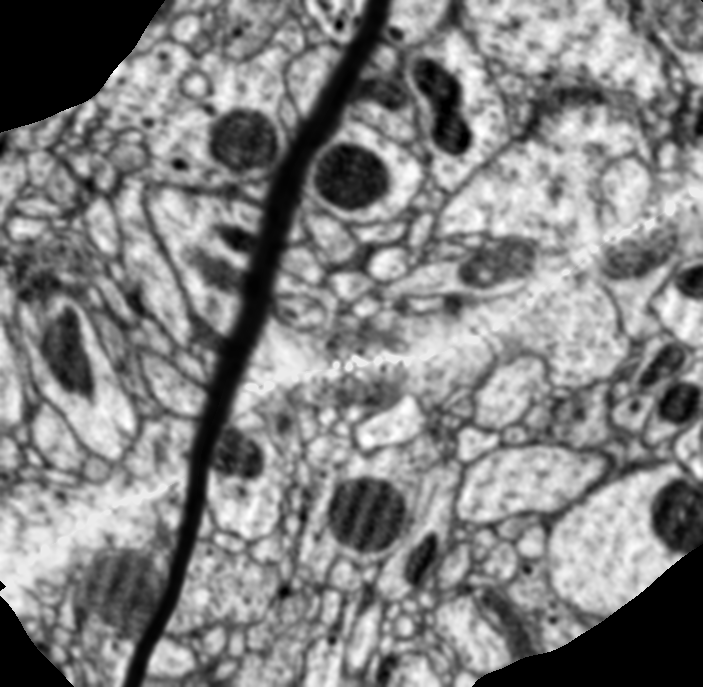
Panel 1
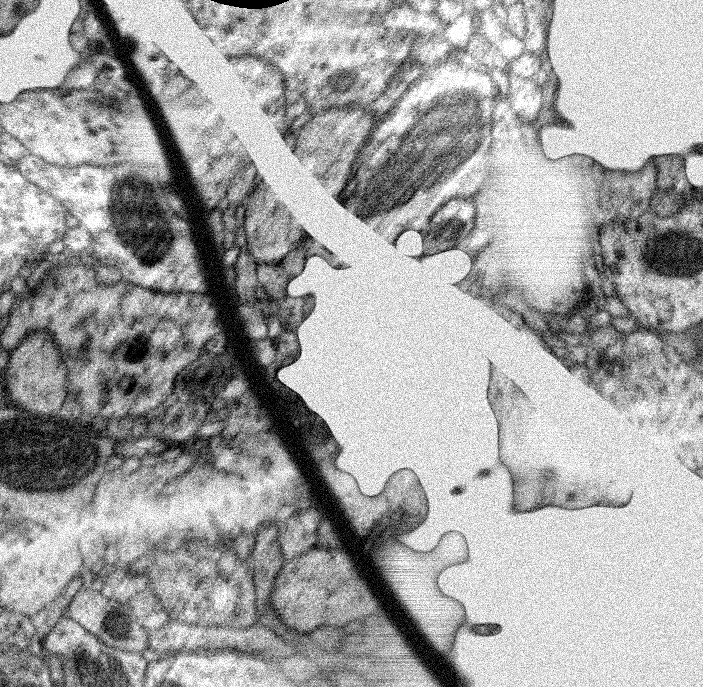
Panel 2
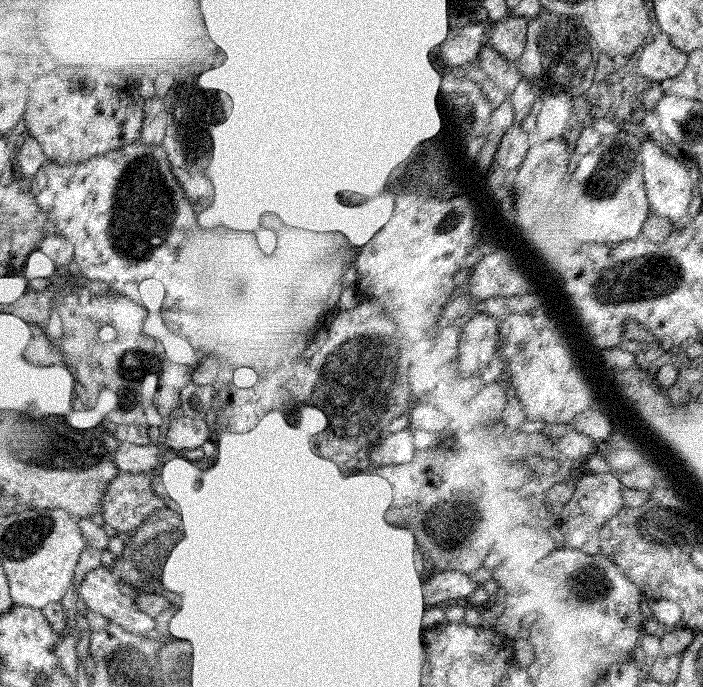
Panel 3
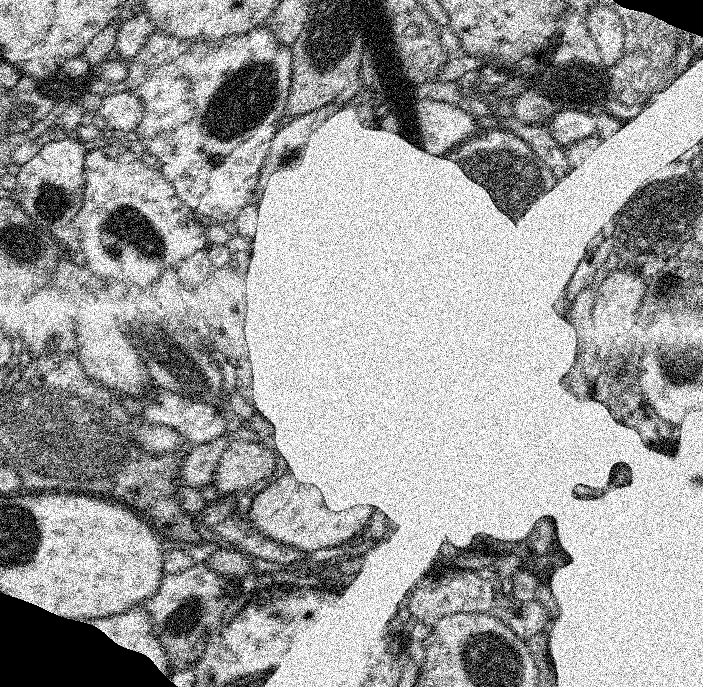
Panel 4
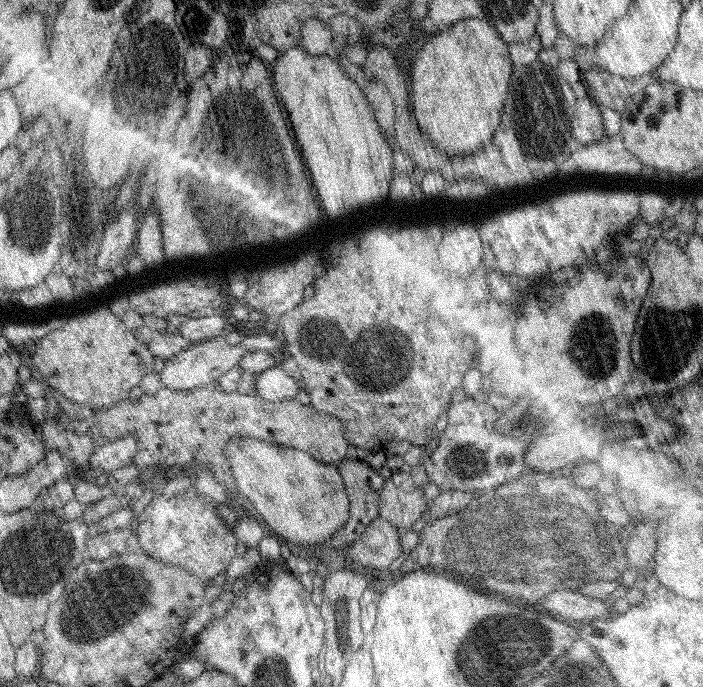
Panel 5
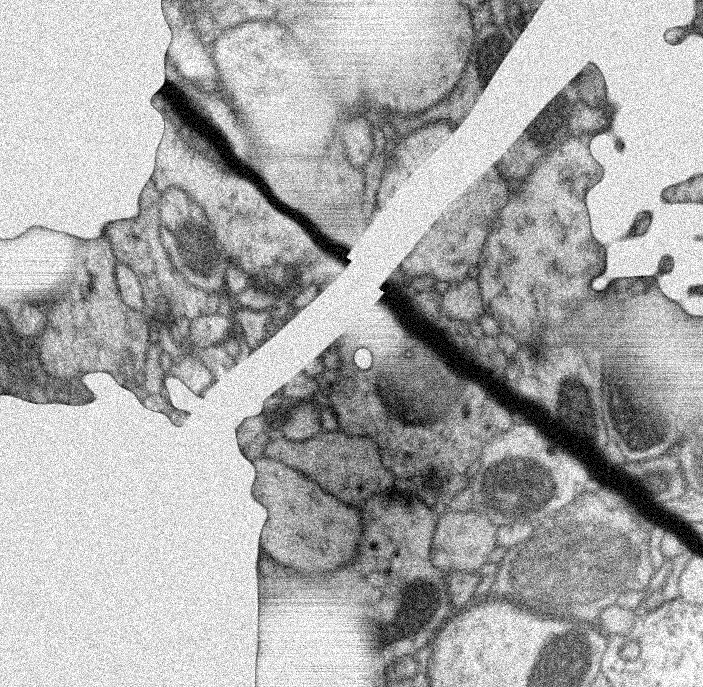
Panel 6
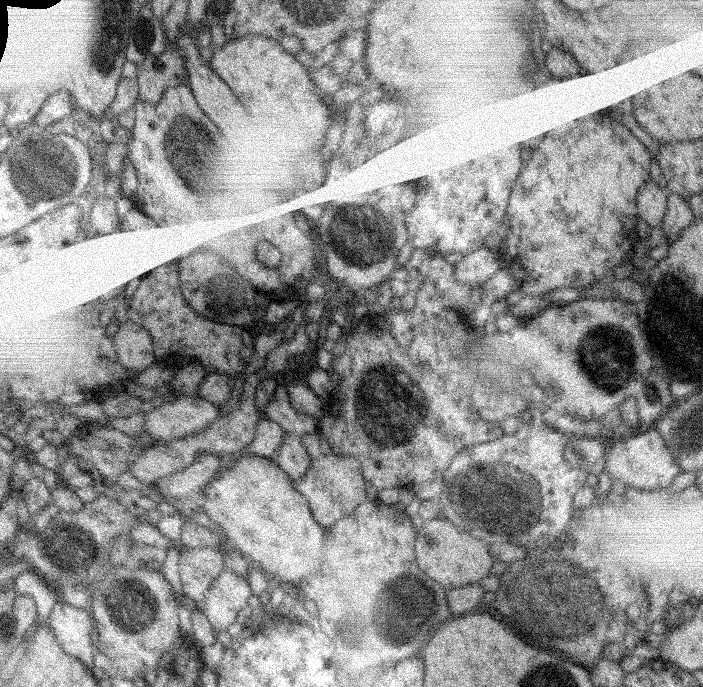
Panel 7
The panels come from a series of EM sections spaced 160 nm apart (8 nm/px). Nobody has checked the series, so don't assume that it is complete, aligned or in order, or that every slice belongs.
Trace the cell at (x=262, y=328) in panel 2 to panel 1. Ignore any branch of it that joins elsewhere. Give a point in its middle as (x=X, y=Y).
(x=385, y=265)

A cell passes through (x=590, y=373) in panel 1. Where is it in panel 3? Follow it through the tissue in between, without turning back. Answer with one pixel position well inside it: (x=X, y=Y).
(x=132, y=499)

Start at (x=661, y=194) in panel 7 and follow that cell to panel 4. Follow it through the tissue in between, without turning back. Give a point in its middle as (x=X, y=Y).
(x=122, y=111)

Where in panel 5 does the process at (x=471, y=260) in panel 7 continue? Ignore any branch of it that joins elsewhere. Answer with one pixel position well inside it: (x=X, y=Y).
(x=460, y=252)

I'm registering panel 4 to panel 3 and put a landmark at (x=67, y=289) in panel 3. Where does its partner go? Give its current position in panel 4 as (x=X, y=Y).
(x=115, y=147)

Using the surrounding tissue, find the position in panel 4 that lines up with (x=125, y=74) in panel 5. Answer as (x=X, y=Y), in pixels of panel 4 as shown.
(x=678, y=231)

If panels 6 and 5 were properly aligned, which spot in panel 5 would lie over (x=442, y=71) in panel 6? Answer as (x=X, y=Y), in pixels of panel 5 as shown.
(x=480, y=97)

